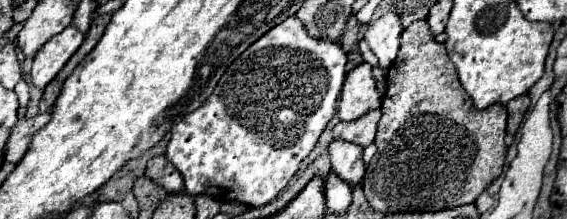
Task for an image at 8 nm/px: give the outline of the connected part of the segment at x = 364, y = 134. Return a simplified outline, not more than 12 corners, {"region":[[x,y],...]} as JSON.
{"region":[[380,112],[338,122],[332,136],[366,148],[374,142]]}

